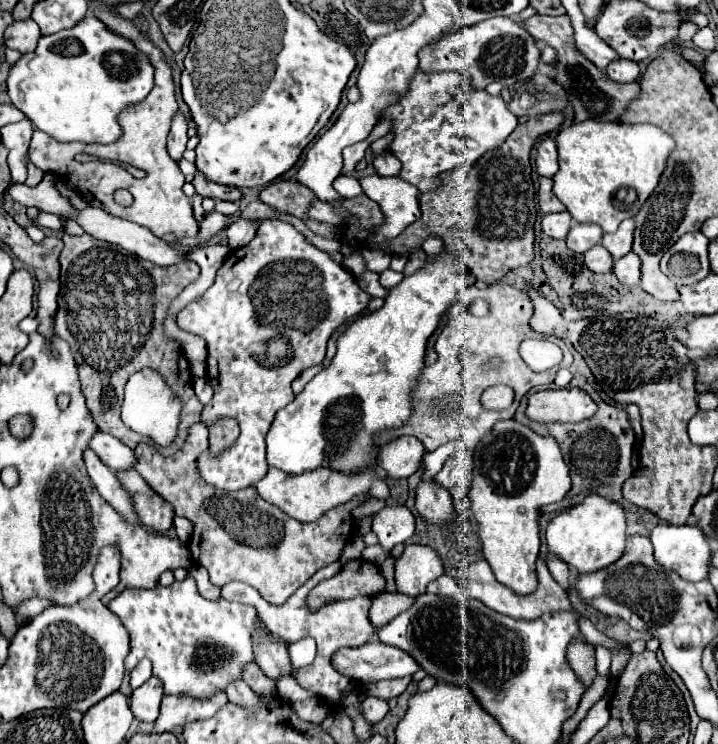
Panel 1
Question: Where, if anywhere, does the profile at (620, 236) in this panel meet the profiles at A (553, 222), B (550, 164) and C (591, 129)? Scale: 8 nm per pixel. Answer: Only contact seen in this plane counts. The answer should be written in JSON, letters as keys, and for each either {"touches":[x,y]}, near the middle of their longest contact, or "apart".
{"A":"apart","B":"apart","C":{"touches":[618,225]}}

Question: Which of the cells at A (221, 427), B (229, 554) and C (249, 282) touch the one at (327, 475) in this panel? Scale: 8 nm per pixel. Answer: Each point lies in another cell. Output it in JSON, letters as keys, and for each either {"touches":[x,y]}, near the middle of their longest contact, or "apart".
{"A":"apart","B":{"touches":[298,519]},"C":{"touches":[263,477]}}

